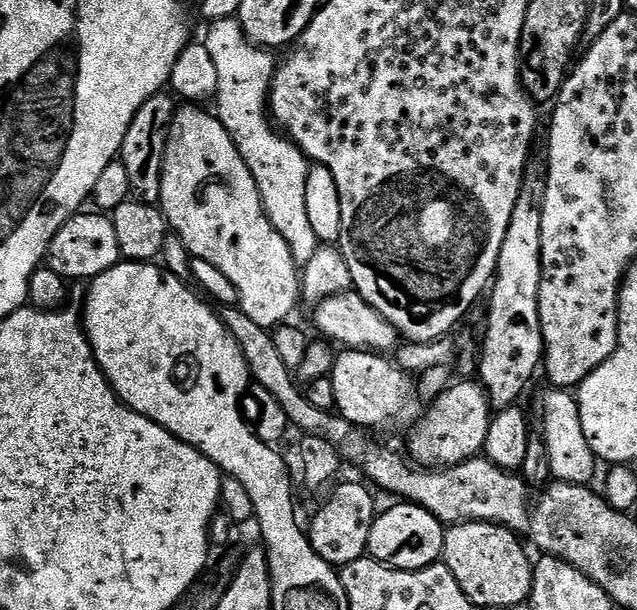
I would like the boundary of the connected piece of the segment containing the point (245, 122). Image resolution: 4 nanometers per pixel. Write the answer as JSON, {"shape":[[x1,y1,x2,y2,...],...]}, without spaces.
{"shape":[[223,18,207,28,208,35,203,35,202,41,214,60,214,68,218,70,215,113,228,129,242,160,246,160,254,176,264,214,288,245,292,257,297,263,303,264,318,247,314,229,306,216,305,195,306,184,310,181,310,162,291,138,274,129,266,113,268,91,278,65,277,59,272,59,265,47,249,42,236,18]]}

